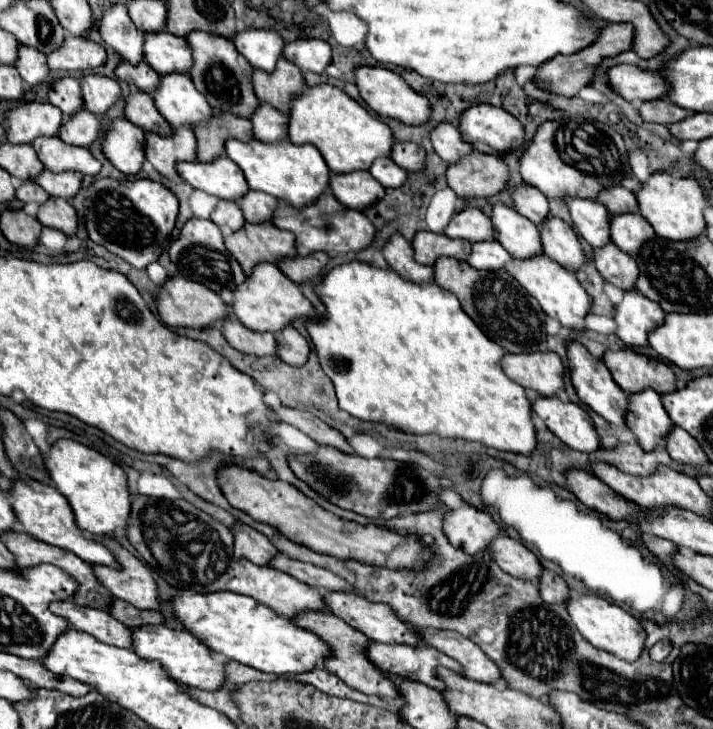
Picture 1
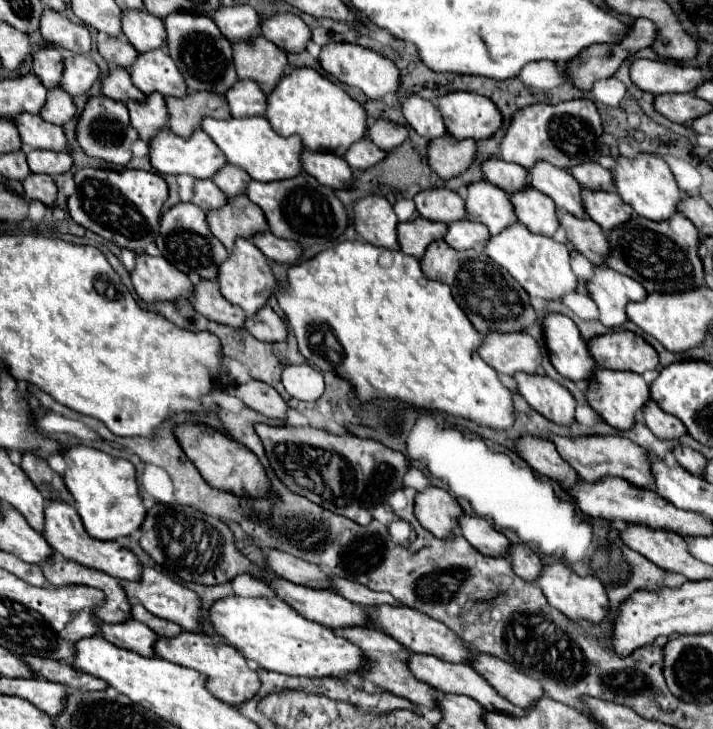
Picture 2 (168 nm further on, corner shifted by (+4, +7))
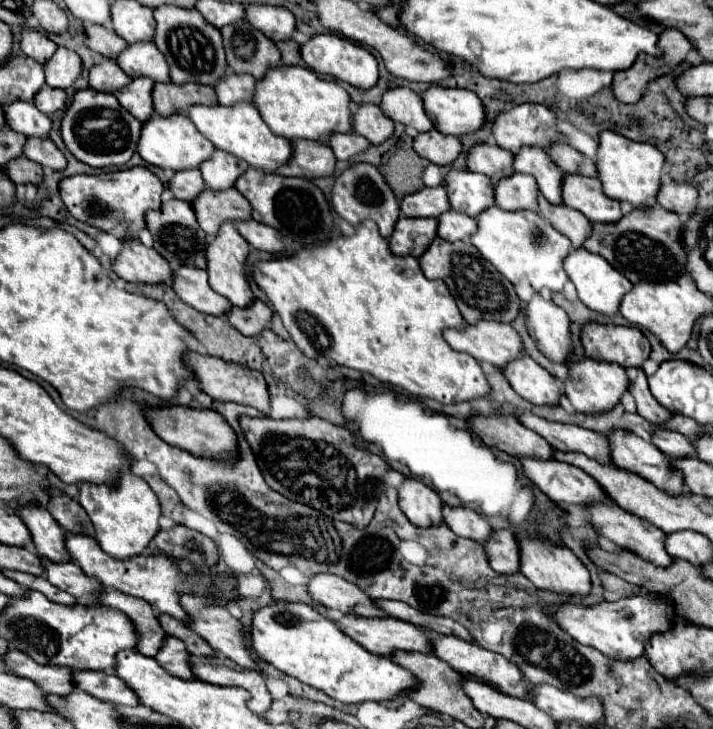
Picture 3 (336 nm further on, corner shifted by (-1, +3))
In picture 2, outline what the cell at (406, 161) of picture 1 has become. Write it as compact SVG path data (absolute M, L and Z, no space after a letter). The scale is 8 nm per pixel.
M385 117L375 119L369 129L367 129L367 137L383 151L391 151L395 147L399 147L405 139L407 139L407 129L403 125L397 125Z

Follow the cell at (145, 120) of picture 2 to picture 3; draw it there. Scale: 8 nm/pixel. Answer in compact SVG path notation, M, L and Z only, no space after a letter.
M132 79L132 83L116 93L120 105L130 111L138 121L146 123L154 115L152 105L152 79Z

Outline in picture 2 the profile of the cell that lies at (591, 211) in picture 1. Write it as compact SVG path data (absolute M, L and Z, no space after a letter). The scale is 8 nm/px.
M539 161L529 169L529 177L531 185L551 197L559 209L565 209L575 217L585 217L579 195L581 185L575 181L573 175L547 161Z

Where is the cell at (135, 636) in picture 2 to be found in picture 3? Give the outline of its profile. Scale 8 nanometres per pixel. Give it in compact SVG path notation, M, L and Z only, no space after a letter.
M164 637L160 651L156 653L156 663L160 667L164 667L168 673L172 675L180 675L186 679L192 679L192 671L188 667L188 653L184 643L180 643L180 639L176 637Z

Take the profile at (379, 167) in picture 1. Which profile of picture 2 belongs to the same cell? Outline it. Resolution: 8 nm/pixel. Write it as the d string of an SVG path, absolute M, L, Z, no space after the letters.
M361 139L343 157L349 163L349 167L353 171L357 171L357 169L367 169L367 167L379 163L385 157L385 151L381 151L379 147L375 147L375 143L371 143L371 139Z

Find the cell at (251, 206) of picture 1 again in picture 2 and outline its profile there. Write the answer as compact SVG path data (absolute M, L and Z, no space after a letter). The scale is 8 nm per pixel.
M225 163L215 175L213 175L213 183L217 183L217 187L225 193L225 195L243 195L247 183L251 181L251 177L247 175L247 171L235 167L233 163Z

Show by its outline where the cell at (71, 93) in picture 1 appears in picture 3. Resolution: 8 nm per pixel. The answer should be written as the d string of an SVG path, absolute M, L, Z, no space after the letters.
M24 31L20 35L20 47L28 57L38 61L40 65L46 65L58 49L58 45L54 41L50 41L46 35L42 35L38 31Z

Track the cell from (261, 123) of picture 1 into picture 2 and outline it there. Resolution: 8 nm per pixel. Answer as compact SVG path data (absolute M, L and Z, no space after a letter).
M239 79L231 91L227 91L227 103L233 117L255 117L265 115L267 109L267 97L259 89L257 83L251 83L251 79Z

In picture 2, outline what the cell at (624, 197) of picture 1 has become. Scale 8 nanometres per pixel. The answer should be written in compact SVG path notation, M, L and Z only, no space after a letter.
M581 163L571 167L571 175L587 189L593 191L613 191L611 171L603 169L599 163Z

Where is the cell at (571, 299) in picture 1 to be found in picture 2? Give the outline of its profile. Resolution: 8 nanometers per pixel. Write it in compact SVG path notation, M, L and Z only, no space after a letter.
M519 221L511 227L505 227L499 235L491 235L491 239L483 243L483 251L495 263L507 269L531 297L561 299L565 293L575 291L577 287L577 277L569 265L569 251L565 243L559 243L553 237L531 233Z

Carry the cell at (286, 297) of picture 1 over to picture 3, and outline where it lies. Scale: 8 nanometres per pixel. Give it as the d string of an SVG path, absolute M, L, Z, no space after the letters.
M224 223L218 237L208 245L208 275L210 275L210 287L214 291L218 291L220 295L224 295L234 307L242 307L246 309L248 305L252 305L254 301L254 293L250 289L248 283L248 241L242 239L242 235L236 231L236 227L232 223Z

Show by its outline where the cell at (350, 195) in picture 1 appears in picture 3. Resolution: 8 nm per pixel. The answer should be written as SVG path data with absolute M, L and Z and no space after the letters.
M292 143L292 163L288 167L280 167L280 175L284 177L332 177L336 167L336 157L332 149L324 143Z

